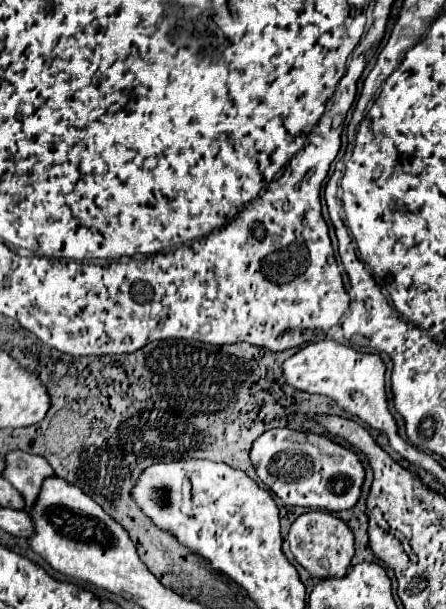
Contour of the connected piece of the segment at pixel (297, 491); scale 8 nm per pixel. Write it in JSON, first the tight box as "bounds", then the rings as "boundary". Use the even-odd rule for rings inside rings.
{"bounds":[249,428,365,512],"boundary":[[[289,428],[267,430],[253,442],[249,456],[261,482],[289,506],[339,512],[353,508],[359,500],[365,472],[357,454],[327,440],[325,436]]]}

